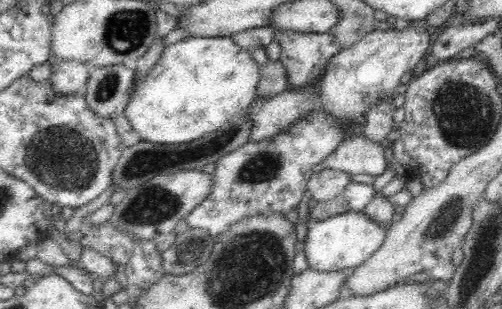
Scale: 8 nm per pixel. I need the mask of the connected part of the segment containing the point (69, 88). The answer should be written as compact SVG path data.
M56 60L51 65L48 79L54 94L74 95L81 91L90 74L90 65L74 60Z

